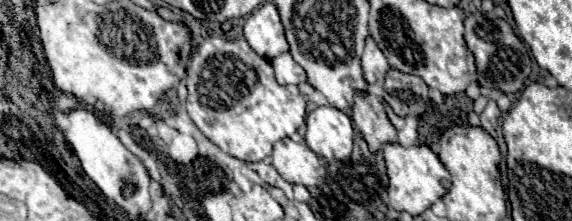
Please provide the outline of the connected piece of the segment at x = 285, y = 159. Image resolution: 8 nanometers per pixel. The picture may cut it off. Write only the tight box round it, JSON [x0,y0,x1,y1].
[272,138,326,188]

